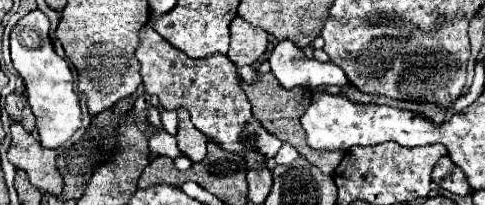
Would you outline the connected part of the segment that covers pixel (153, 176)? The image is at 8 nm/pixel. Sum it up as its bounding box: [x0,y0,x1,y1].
[138,157,192,189]

